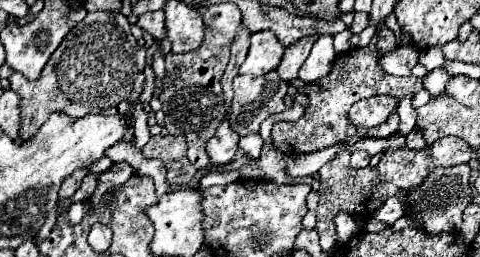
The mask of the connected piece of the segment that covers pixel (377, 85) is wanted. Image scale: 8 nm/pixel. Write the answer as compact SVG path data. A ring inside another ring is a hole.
M380 27L378 33L372 37L372 41L366 47L346 51L344 55L338 55L332 63L332 71L326 77L320 77L312 83L300 81L298 77L292 79L290 83L296 87L296 91L308 95L308 105L304 109L304 115L294 121L278 121L272 127L272 143L278 151L284 155L300 155L300 153L310 153L318 151L324 147L332 147L334 143L340 143L352 135L356 135L356 127L348 123L348 111L354 101L374 97L374 95L392 95L398 101L406 95L414 95L422 89L422 79L418 77L396 77L386 73L378 59L382 53L394 51L396 49L396 35L388 27Z

